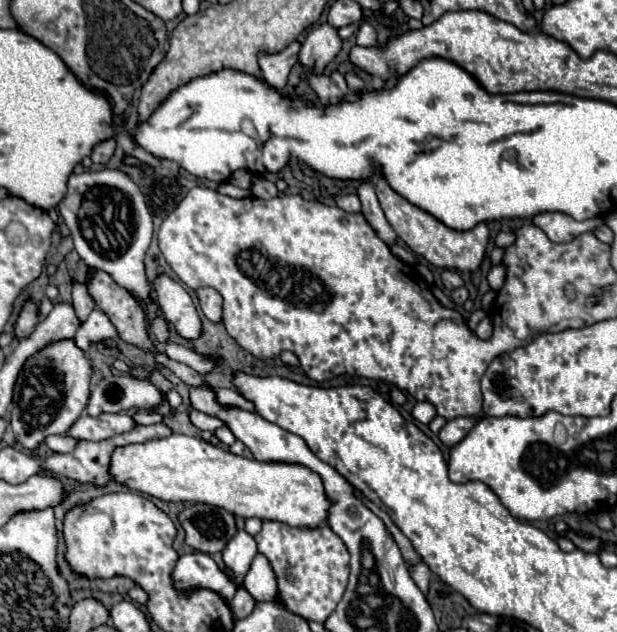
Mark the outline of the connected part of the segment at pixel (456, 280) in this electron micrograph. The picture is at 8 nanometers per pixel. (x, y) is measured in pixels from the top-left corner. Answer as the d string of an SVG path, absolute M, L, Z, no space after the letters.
M445 270L445 272L441 274L441 280L443 280L443 286L445 286L447 290L455 290L455 288L463 286L463 278L461 278L455 270Z

